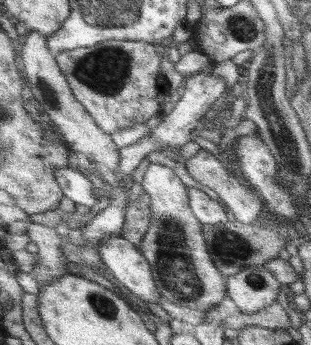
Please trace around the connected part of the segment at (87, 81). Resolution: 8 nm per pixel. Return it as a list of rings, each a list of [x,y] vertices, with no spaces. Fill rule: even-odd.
[[[105,41],[98,45],[65,51],[56,57],[78,102],[93,115],[108,134],[145,123],[160,112],[171,88],[160,72],[160,56],[148,42]]]

